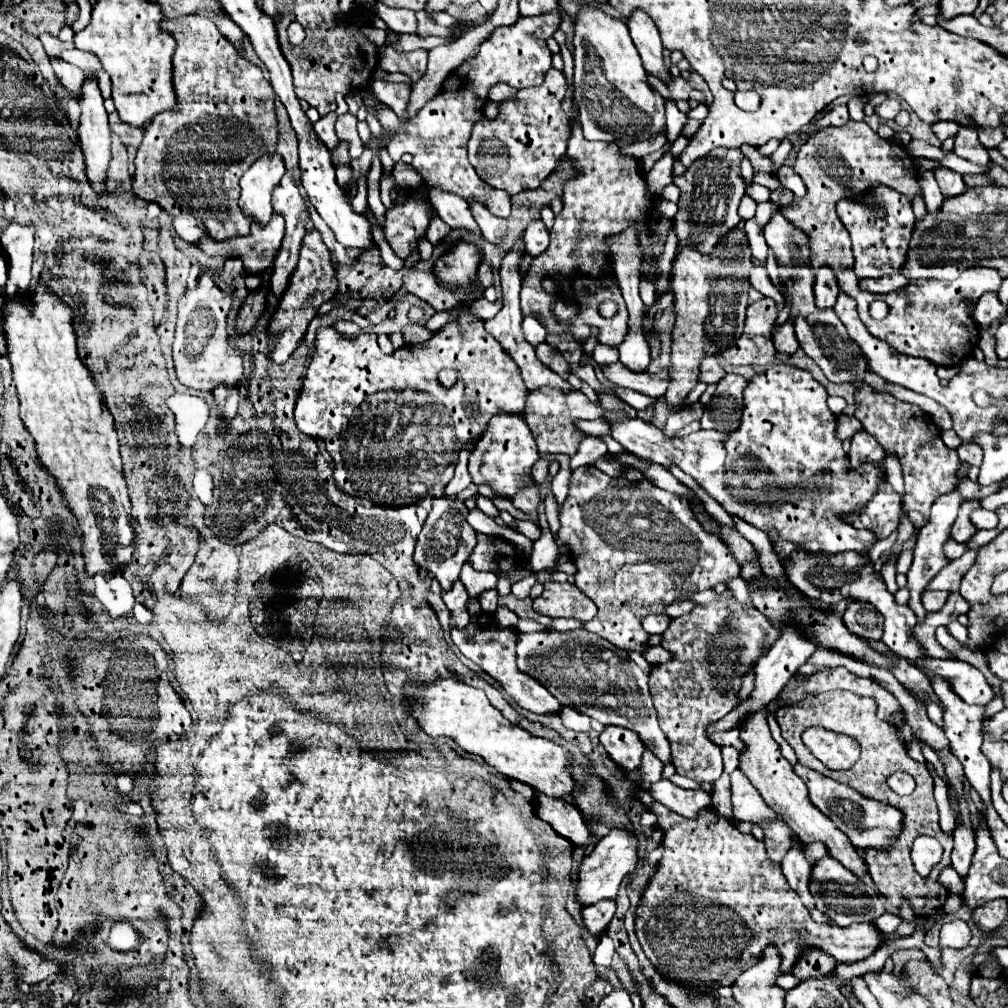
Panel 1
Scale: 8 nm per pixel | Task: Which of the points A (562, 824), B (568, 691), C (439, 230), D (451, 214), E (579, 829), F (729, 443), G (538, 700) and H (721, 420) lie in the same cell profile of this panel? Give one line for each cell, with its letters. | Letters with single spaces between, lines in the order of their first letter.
A E
B
C
D
F
G
H

